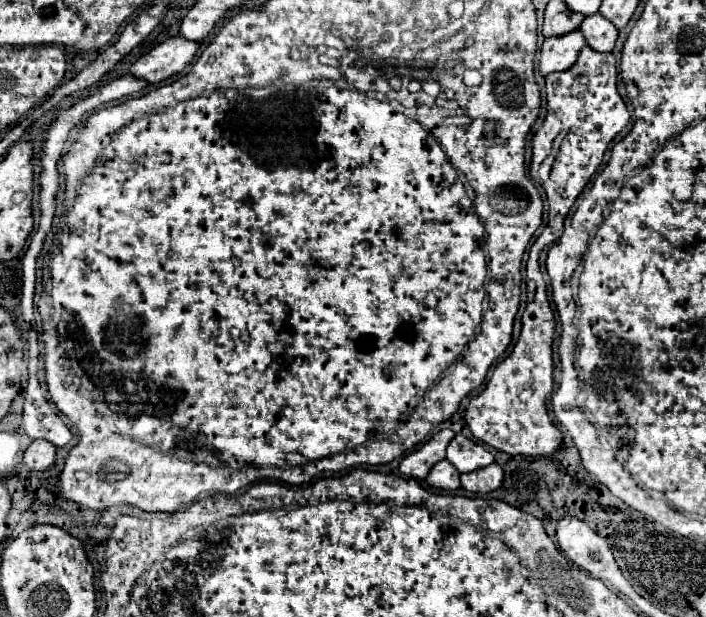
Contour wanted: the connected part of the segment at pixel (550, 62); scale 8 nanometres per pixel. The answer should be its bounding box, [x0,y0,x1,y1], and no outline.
[540,31,586,77]

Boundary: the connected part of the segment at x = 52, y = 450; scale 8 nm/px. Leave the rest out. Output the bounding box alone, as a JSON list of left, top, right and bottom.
[24,441,56,471]

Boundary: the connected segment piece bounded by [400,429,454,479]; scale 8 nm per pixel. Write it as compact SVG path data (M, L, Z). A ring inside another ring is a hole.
M442 429L436 435L432 435L430 441L426 441L420 449L412 451L410 455L406 455L400 461L400 473L406 477L414 477L414 479L424 479L428 475L428 471L444 459L446 447L452 441L454 431L452 429Z

